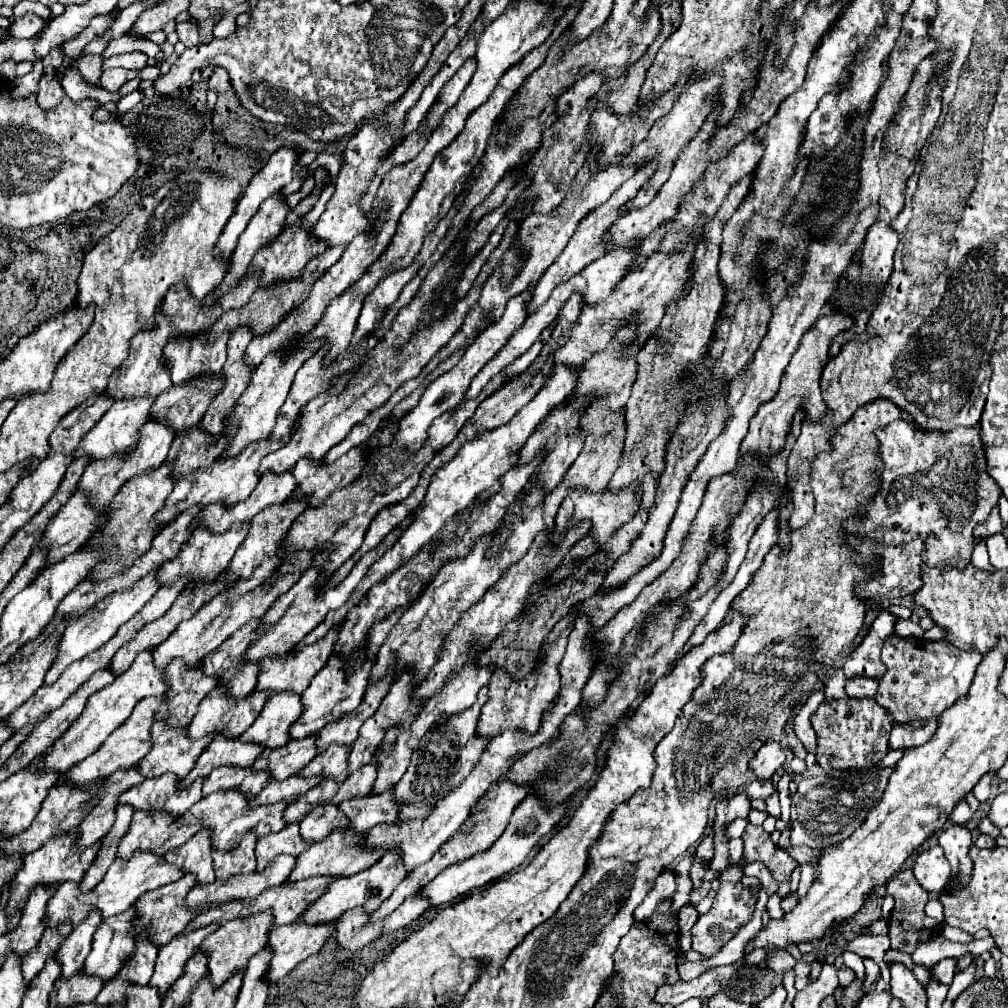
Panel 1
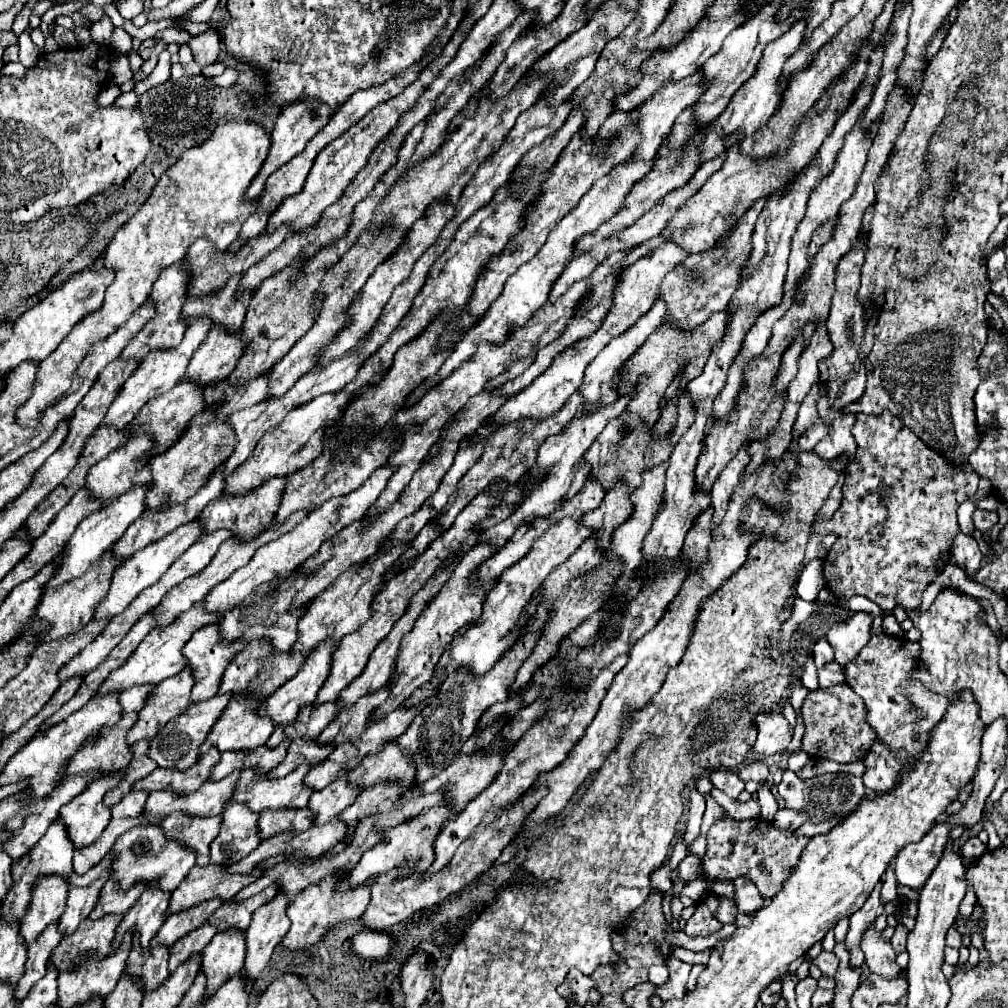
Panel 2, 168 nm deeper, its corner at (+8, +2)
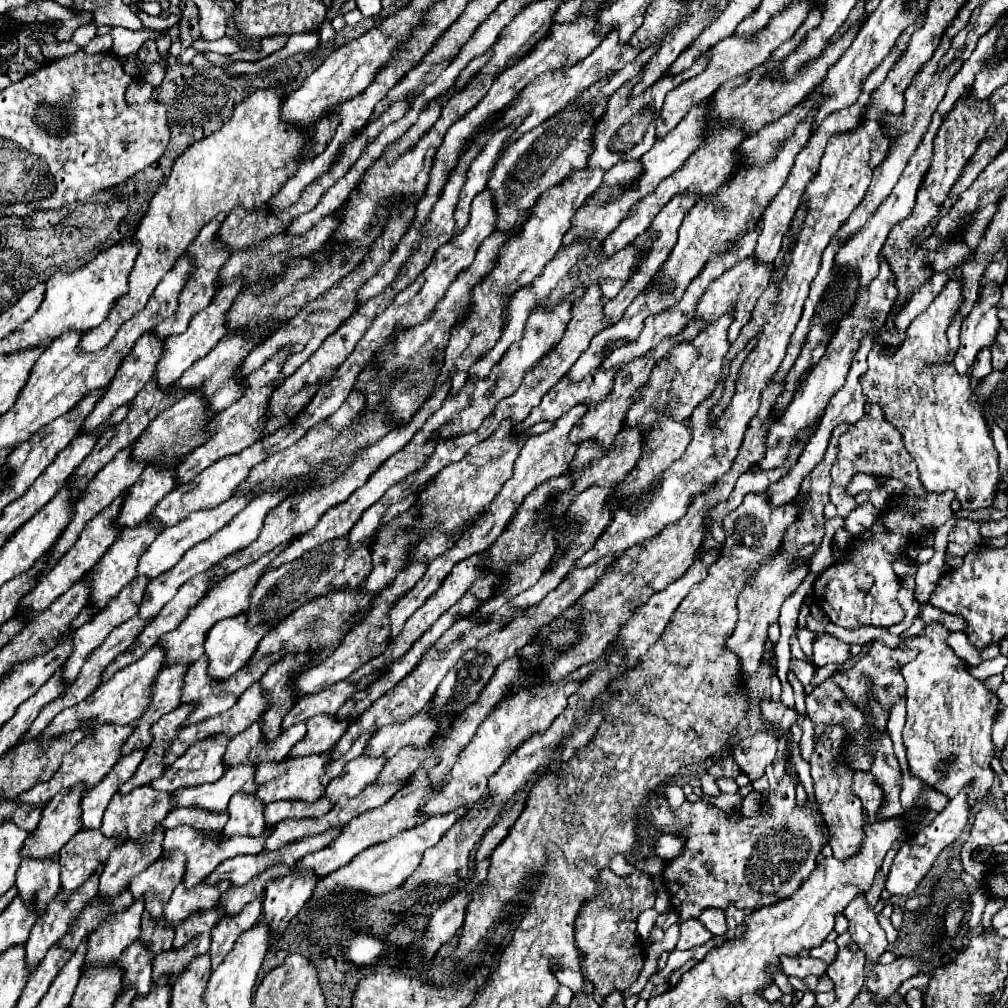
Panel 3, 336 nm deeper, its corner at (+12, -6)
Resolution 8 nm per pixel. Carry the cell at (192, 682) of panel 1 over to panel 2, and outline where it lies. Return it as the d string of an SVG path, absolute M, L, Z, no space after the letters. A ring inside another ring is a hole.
M209 624L197 630L183 646L183 656L195 678L191 688L191 702L203 702L217 694L219 680L227 664L245 646L243 640L233 644L219 644L219 638L219 626Z

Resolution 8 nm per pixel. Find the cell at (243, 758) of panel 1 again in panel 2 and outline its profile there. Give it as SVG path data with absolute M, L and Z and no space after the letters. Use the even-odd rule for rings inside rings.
M245 696L231 698L229 706L223 710L221 718L211 728L207 740L199 748L199 756L207 754L211 748L219 752L239 752L239 750L255 750L263 746L275 724L269 718L257 714L259 704L247 700Z

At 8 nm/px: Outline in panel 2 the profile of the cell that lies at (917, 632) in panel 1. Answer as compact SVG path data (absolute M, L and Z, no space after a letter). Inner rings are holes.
M853 596L851 600L841 600L841 608L853 610L853 612L865 610L865 612L871 612L873 616L881 616L881 618L887 616L879 606L875 606L871 600L867 600L867 598L863 598L863 596Z

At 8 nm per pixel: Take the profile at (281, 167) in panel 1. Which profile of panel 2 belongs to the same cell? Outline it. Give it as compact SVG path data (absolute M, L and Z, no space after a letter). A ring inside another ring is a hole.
M295 102L295 104L291 104L291 106L287 106L287 108L283 108L283 112L279 114L279 118L277 118L277 122L275 122L275 128L273 128L273 132L271 132L271 148L269 148L269 154L267 154L267 158L265 158L265 162L263 162L263 166L261 166L261 170L259 170L259 174L253 178L253 182L249 184L249 188L247 188L247 192L245 192L245 200L249 200L249 202L253 202L261 192L263 192L263 188L265 188L265 180L275 172L275 170L279 170L287 160L291 160L295 154L299 154L303 148L305 148L305 144L327 124L327 120L331 118L331 108L327 108L327 106L321 106L321 104L317 104L317 102ZM313 110L317 110L319 114L317 114L317 118L313 118Z

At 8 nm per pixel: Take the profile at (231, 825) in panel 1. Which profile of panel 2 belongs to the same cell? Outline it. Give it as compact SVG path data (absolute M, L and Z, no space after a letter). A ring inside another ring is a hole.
M299 766L285 778L267 780L265 776L255 776L253 770L243 770L227 806L247 804L253 812L305 808L311 796L311 790L303 784L307 772L309 766Z

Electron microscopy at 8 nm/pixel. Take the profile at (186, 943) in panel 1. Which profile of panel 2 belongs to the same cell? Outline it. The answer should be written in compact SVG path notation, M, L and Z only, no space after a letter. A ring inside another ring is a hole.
M207 900L195 908L189 908L187 912L169 916L167 922L163 922L161 930L157 932L157 936L153 938L151 946L171 948L175 944L175 940L181 940L183 936L191 934L195 928L205 924L207 918L211 916L211 912L215 912L215 908L219 908L219 906L221 906L221 900Z

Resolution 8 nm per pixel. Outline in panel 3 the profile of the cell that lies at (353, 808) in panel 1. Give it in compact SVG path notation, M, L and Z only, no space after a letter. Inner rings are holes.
M427 704L419 714L415 714L407 722L401 724L393 722L379 728L363 754L381 756L387 752L387 756L395 756L395 752L399 752L407 744L415 744L417 748L425 746L427 740L431 740L431 736L437 732L435 720L431 720L429 712L431 712L431 704Z

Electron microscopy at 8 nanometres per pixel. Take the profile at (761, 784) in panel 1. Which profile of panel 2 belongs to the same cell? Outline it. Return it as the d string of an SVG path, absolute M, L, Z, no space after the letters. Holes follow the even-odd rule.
M759 760L759 762L749 762L747 766L739 768L737 774L739 774L739 778L741 778L743 782L765 782L769 770L767 770L767 766Z

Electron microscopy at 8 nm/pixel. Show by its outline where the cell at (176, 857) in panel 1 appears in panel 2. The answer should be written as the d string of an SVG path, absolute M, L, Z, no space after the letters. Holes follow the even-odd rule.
M173 812L167 820L163 820L165 836L177 840L181 846L189 848L197 856L197 866L209 864L209 844L215 840L223 816L185 816L181 812Z

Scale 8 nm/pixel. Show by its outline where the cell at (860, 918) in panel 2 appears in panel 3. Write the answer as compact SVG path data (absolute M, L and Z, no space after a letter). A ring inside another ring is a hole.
M877 872L875 880L873 880L871 888L869 888L869 892L865 894L865 898L867 898L867 902L869 902L871 906L875 906L875 904L879 902L879 898L881 898L881 890L883 890L883 884L885 884L885 876L883 876L881 872Z

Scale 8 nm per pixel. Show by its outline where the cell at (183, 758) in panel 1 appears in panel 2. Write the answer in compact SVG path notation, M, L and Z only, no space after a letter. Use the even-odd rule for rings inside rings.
M223 694L223 696L213 696L211 700L199 702L199 704L191 704L185 712L181 712L175 720L167 722L155 736L155 740L149 742L149 756L151 760L155 760L159 766L163 768L177 768L177 770L187 770L197 762L197 754L199 754L199 746L203 744L203 740L207 738L211 726L217 722L217 718L221 716L223 708L229 704L231 696Z

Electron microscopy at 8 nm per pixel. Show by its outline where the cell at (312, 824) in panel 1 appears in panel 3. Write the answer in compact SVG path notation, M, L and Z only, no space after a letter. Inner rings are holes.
M359 756L355 760L351 760L343 772L331 780L331 784L327 786L325 794L331 798L331 802L335 804L341 796L357 796L369 782L373 782L381 768L383 768L383 762L387 762L385 756L379 756L379 758L373 758L373 756Z

